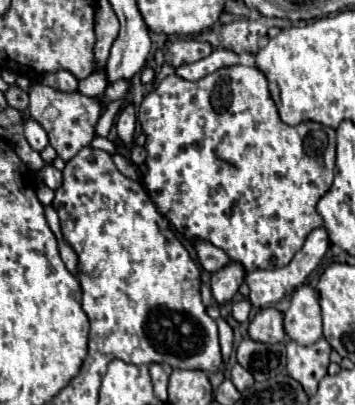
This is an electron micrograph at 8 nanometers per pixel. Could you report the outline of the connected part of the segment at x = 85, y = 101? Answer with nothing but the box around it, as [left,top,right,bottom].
[30,84,102,162]

